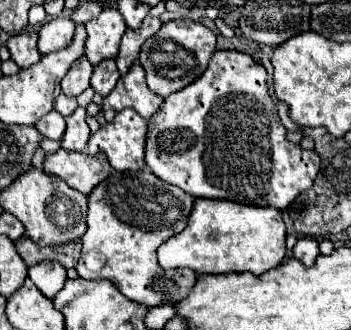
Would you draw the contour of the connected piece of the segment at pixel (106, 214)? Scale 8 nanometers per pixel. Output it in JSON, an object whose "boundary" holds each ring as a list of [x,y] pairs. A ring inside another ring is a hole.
{"boundary":[[[112,172],[88,196],[88,230],[82,236],[82,256],[76,266],[78,276],[116,280],[126,298],[146,306],[184,300],[196,284],[196,274],[190,268],[164,270],[156,260],[156,250],[170,236],[186,228],[192,204],[194,198],[190,194],[158,180],[152,172]]]}

